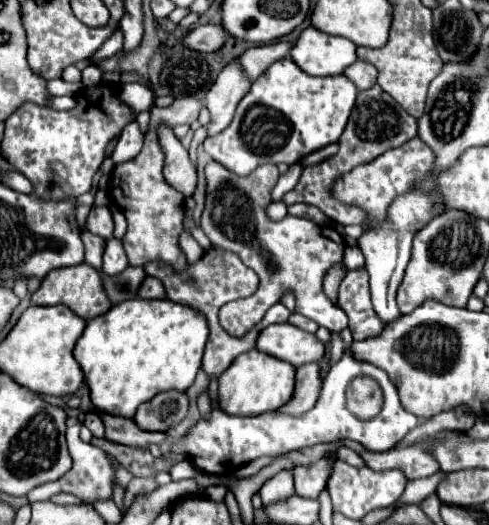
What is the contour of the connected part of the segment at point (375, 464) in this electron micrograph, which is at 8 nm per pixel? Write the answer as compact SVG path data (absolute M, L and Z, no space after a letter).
M424 443L410 445L410 447L398 447L386 453L362 453L360 457L374 471L402 469L408 479L420 479L440 469L438 461L434 461L434 455L430 453L430 449L424 447Z

